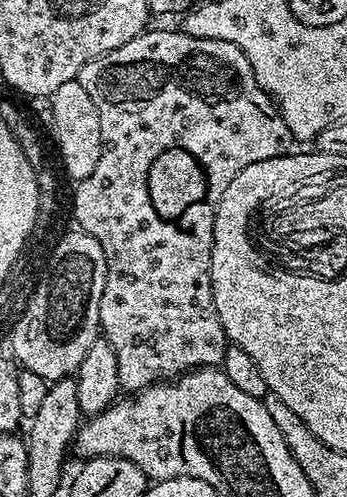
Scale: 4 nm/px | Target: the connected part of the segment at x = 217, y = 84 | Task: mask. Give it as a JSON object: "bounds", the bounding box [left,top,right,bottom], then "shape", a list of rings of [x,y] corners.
{"bounds":[72,30,292,394],"shape":[[[147,30],[139,34],[136,38],[132,38],[128,42],[124,42],[124,46],[116,46],[112,50],[108,50],[102,56],[92,58],[78,72],[77,80],[80,86],[84,86],[84,90],[92,97],[92,103],[96,106],[96,114],[100,114],[100,138],[102,139],[102,153],[100,154],[100,162],[96,162],[96,170],[92,170],[92,174],[88,174],[88,178],[77,181],[74,192],[74,214],[72,210],[72,220],[74,220],[81,231],[86,232],[92,238],[96,238],[100,242],[100,246],[104,250],[104,258],[106,259],[106,281],[104,282],[104,294],[100,298],[100,329],[101,335],[107,342],[116,350],[116,358],[118,359],[118,369],[120,370],[119,389],[126,394],[140,394],[145,388],[151,388],[154,384],[169,382],[178,379],[180,376],[186,375],[187,372],[194,371],[195,368],[216,368],[219,367],[224,358],[228,347],[228,341],[224,334],[224,326],[220,326],[220,318],[216,314],[216,302],[214,301],[214,291],[212,290],[212,278],[210,277],[210,263],[212,262],[212,246],[214,245],[214,219],[216,218],[216,210],[220,198],[226,196],[228,186],[232,186],[232,178],[239,176],[248,166],[252,166],[252,162],[264,162],[268,158],[276,158],[277,156],[287,155],[291,151],[292,137],[288,126],[284,122],[282,112],[278,109],[278,105],[260,86],[260,82],[256,82],[256,74],[252,74],[252,66],[248,66],[248,58],[244,58],[244,54],[240,50],[240,46],[232,46],[232,42],[224,42],[223,40],[209,40],[208,38],[192,38],[187,32],[175,30],[175,32],[153,32]]]}

